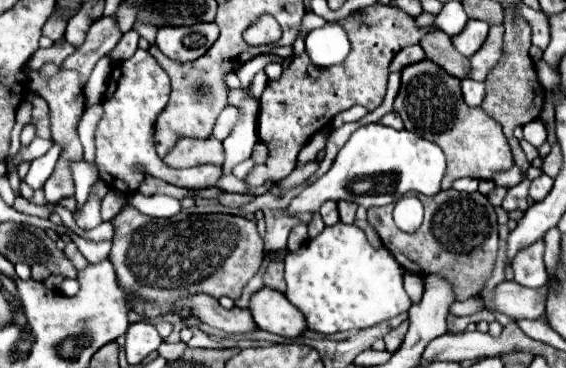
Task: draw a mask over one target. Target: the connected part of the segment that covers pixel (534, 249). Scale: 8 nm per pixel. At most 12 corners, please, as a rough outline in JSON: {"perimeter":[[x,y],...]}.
{"perimeter":[[543,240],[521,250],[511,268],[527,288],[547,284]]}

